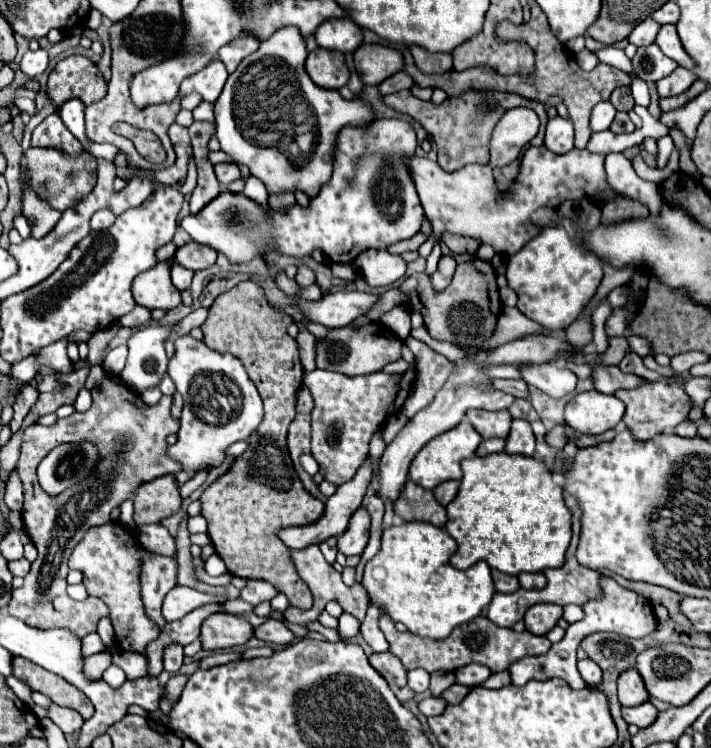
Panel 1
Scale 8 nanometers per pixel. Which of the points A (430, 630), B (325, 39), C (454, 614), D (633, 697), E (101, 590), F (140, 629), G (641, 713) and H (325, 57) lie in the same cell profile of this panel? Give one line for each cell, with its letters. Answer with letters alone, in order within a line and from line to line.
A C
B
D
E F
G
H

